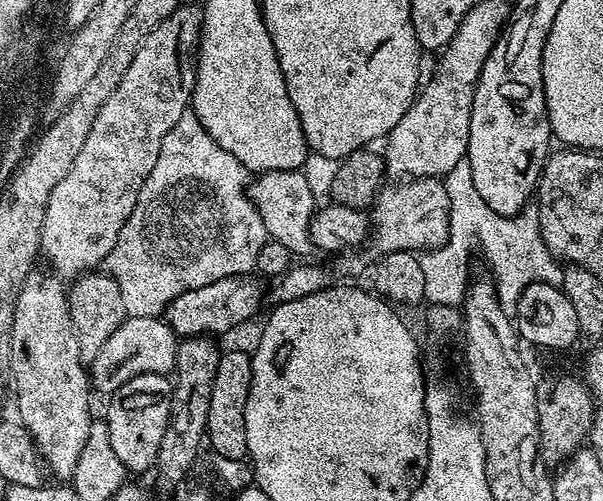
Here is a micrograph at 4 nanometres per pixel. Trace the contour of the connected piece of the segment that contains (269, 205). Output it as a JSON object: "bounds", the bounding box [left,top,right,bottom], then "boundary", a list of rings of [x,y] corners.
{"bounds":[248,170,316,256],"boundary":[[[268,170],[256,184],[251,183],[248,197],[253,202],[264,220],[267,237],[286,246],[291,255],[304,256],[314,250],[310,239],[310,221],[316,212],[314,192],[305,173],[299,170]]]}

